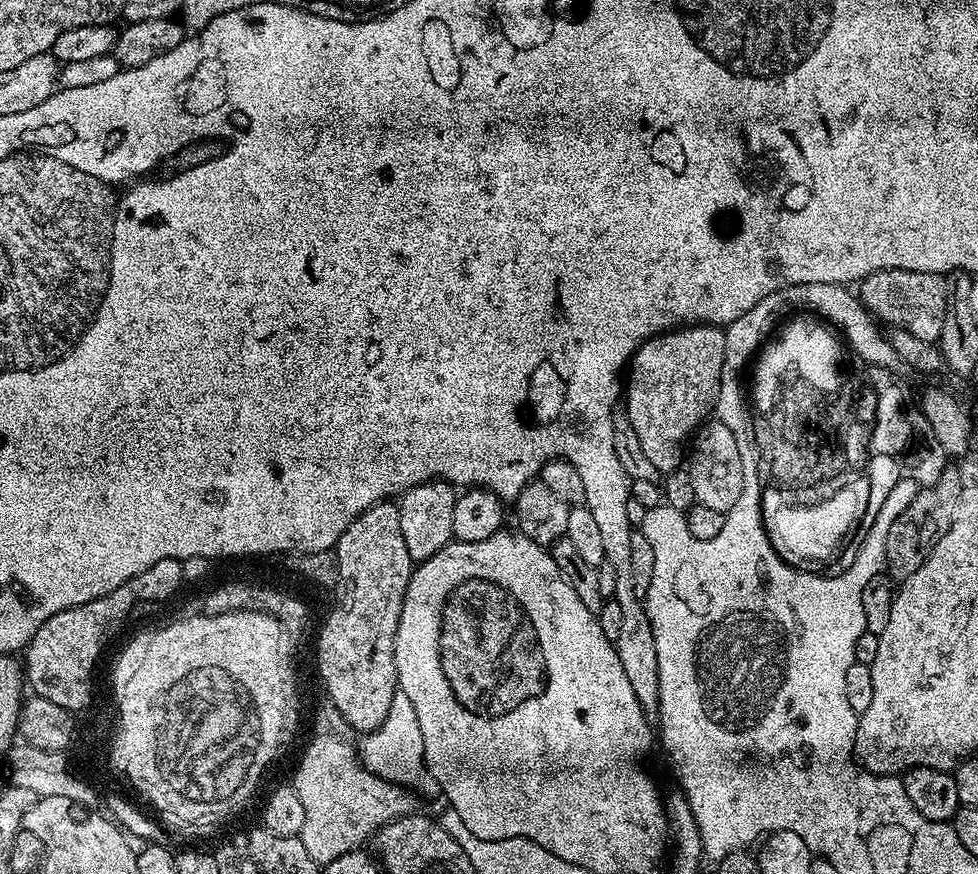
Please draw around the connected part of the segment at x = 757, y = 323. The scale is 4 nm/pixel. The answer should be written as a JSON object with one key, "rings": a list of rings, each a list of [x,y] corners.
{"rings":[[[791,284],[788,288],[783,288],[766,298],[762,298],[762,302],[758,302],[758,306],[746,310],[746,314],[742,314],[742,318],[738,318],[733,324],[727,325],[724,333],[726,360],[736,360],[736,364],[740,364],[740,360],[748,360],[749,353],[753,351],[753,348],[756,348],[758,342],[762,342],[762,334],[768,333],[769,325],[775,324],[775,318],[788,304],[810,302],[811,304],[820,304],[823,312],[834,314],[834,318],[850,322],[855,348],[858,348],[863,357],[868,359],[870,365],[890,365],[888,363],[891,360],[897,359],[895,349],[885,337],[884,340],[880,337],[879,330],[872,325],[874,320],[868,309],[860,303],[853,293],[851,296],[848,292],[851,291],[843,284]]]}

